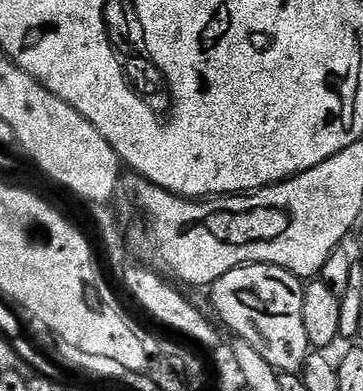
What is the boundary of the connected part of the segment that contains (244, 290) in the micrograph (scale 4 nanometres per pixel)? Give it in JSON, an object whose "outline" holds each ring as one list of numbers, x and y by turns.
{"outline":[[244,264,235,270,227,270,223,278,219,278,211,285,213,292,213,308,217,311,216,319,222,325,226,324,237,340,247,342,278,373,300,373,311,351,311,345,307,338,307,330,303,327,303,284,298,277,292,276,286,268,280,268,274,264]]}

